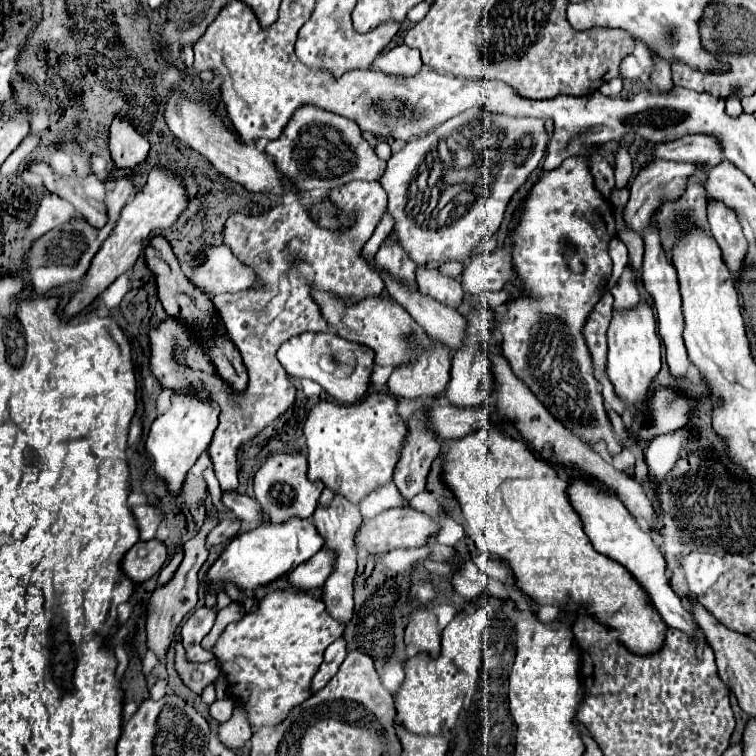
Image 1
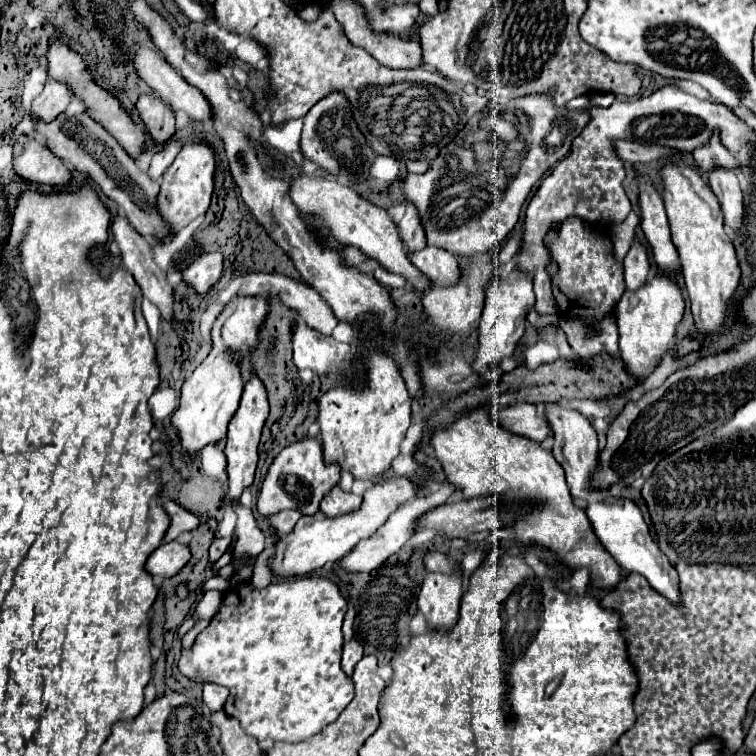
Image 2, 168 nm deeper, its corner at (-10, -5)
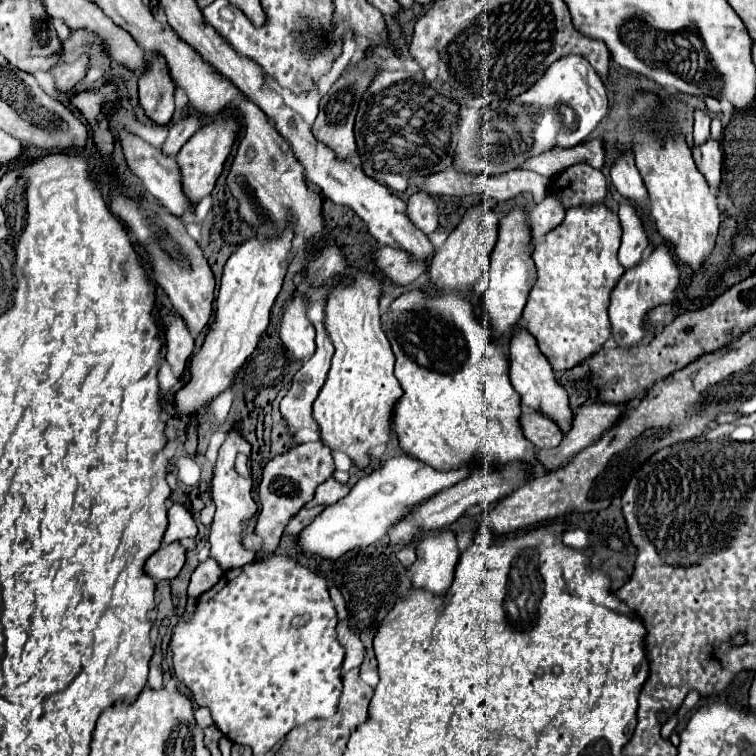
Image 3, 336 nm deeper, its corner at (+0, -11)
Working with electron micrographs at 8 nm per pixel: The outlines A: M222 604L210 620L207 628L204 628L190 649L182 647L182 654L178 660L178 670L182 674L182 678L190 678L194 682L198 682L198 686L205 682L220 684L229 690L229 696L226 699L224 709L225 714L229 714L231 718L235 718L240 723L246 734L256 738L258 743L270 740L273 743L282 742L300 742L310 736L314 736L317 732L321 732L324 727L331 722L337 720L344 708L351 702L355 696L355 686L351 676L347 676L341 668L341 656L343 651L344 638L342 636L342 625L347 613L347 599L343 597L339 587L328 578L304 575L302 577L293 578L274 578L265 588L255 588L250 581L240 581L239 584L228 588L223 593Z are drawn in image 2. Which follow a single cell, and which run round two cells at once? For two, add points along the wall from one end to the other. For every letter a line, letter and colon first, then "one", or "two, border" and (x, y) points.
A: one

